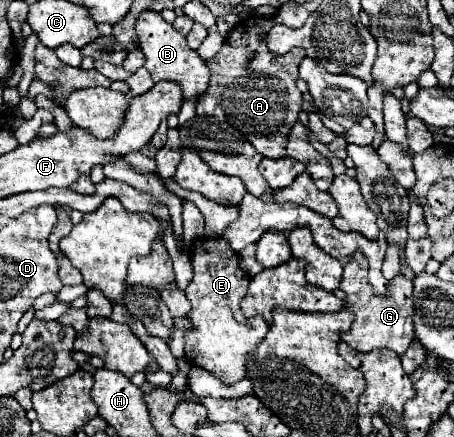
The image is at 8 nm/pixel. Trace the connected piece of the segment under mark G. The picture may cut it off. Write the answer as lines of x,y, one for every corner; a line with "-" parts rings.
356,253
344,265
340,289
346,293
346,307
354,311
356,317
352,329
342,335
342,341
346,341
352,349
362,353
368,353
372,349
392,349
398,355
404,355
414,339
413,283
406,277
396,277
392,281
392,291
388,295
374,295
366,279
366,271
368,271
366,259
360,253

